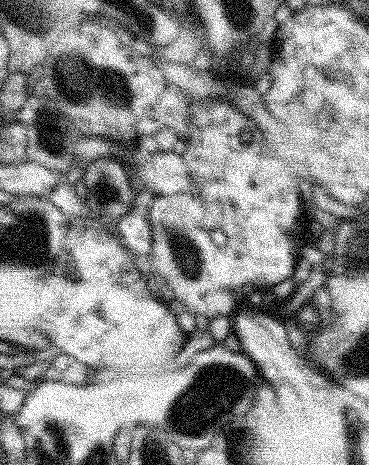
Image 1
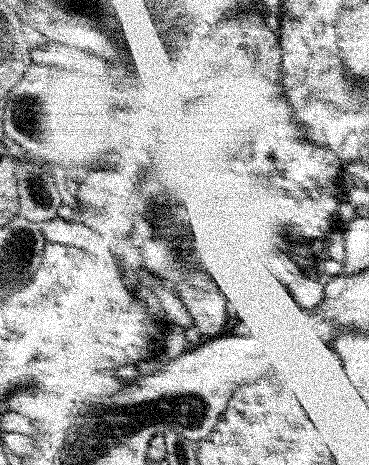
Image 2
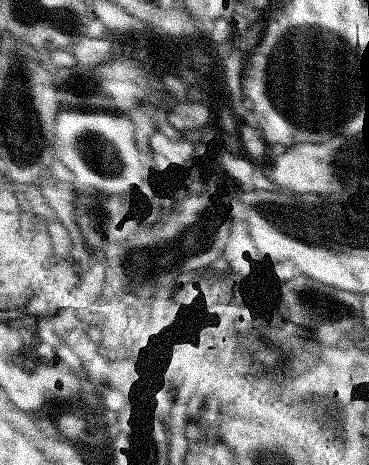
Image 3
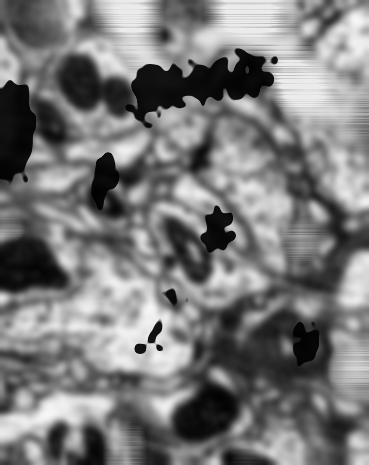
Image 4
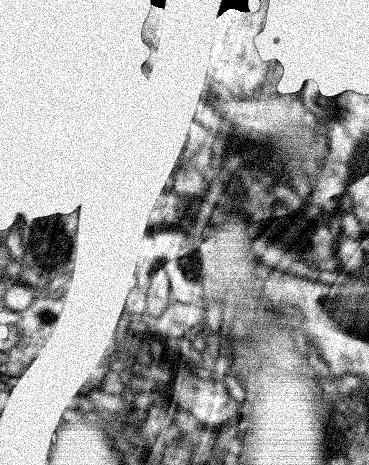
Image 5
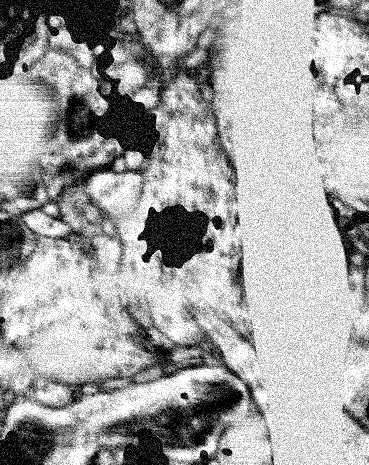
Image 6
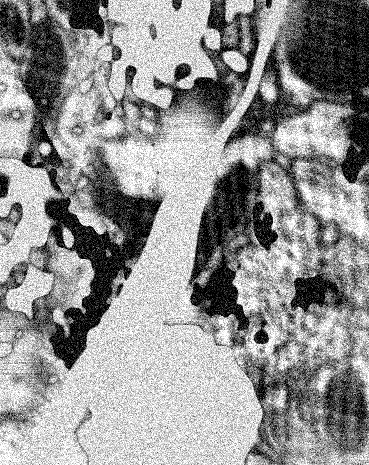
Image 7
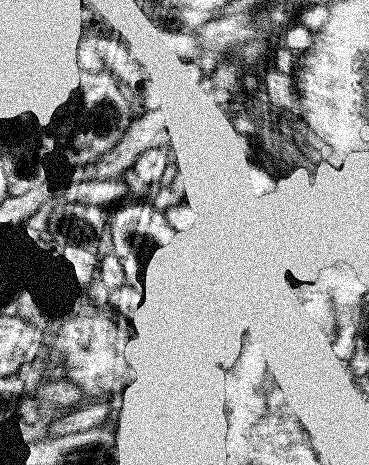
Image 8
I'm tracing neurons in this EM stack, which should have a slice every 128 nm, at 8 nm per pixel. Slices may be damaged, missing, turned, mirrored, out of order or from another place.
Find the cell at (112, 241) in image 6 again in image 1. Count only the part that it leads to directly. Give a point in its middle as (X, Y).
(134, 230)

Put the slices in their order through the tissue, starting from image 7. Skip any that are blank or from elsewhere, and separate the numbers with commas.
7, 3, 5, 8, 4, 1, 6, 2

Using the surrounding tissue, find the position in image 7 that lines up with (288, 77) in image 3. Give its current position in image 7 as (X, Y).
(304, 35)

